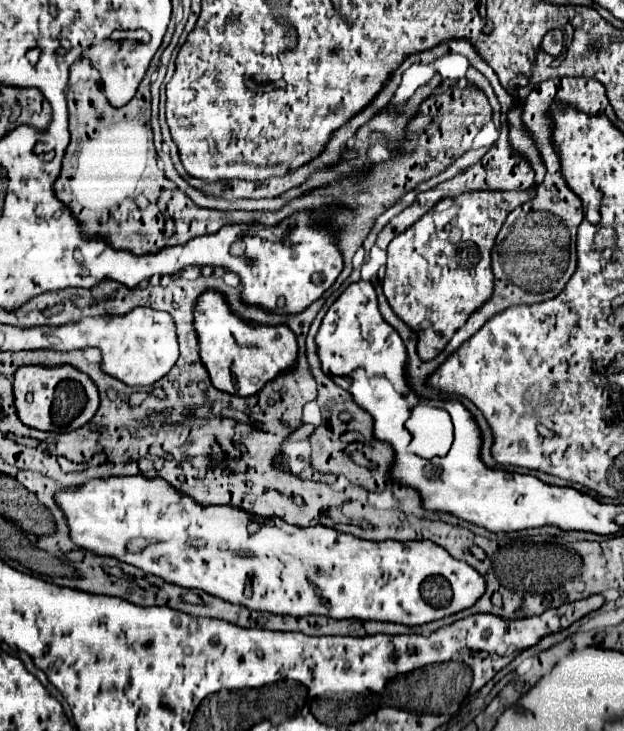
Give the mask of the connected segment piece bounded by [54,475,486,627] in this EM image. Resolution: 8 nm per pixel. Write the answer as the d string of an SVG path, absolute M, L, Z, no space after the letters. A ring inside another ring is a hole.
M130 475L90 479L84 485L60 489L54 495L54 501L66 517L72 543L76 543L78 547L92 551L100 557L114 557L122 563L134 565L144 573L162 577L168 583L186 589L200 589L204 593L212 593L214 597L222 597L224 601L244 605L254 611L294 617L310 613L334 619L390 621L414 627L468 609L468 605L474 605L474 601L478 601L478 597L482 597L486 589L484 579L474 567L454 559L448 551L432 541L378 543L338 533L336 529L324 525L290 525L280 517L270 517L266 525L262 525L258 531L252 531L252 515L248 511L232 505L200 505L194 497L180 493L176 487L160 477L148 479L144 475ZM136 537L146 539L148 545L138 553L130 553L126 549L126 543ZM192 537L200 539L204 545L190 545ZM248 585L252 589L250 597L244 595Z

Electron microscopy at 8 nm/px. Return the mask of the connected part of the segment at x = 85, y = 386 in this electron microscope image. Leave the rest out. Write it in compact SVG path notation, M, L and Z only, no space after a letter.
M72 365L20 367L14 373L14 399L16 399L18 417L26 425L42 431L54 431L54 433L66 433L82 427L94 417L100 405L96 383L86 373L82 373Z

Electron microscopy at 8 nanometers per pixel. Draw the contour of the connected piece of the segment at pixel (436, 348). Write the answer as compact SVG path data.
M450 197L440 199L422 219L388 245L384 295L392 311L418 333L420 359L432 359L450 339L450 333L486 301L492 293L490 247L502 227L502 217L454 217L444 229L436 229L432 213L442 211Z

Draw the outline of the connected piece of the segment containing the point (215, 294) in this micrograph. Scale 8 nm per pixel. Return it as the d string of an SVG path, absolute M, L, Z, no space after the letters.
M208 289L194 303L194 329L198 335L200 359L206 365L216 389L240 397L258 393L270 377L292 369L298 353L296 335L286 325L260 325L240 319L220 291Z

